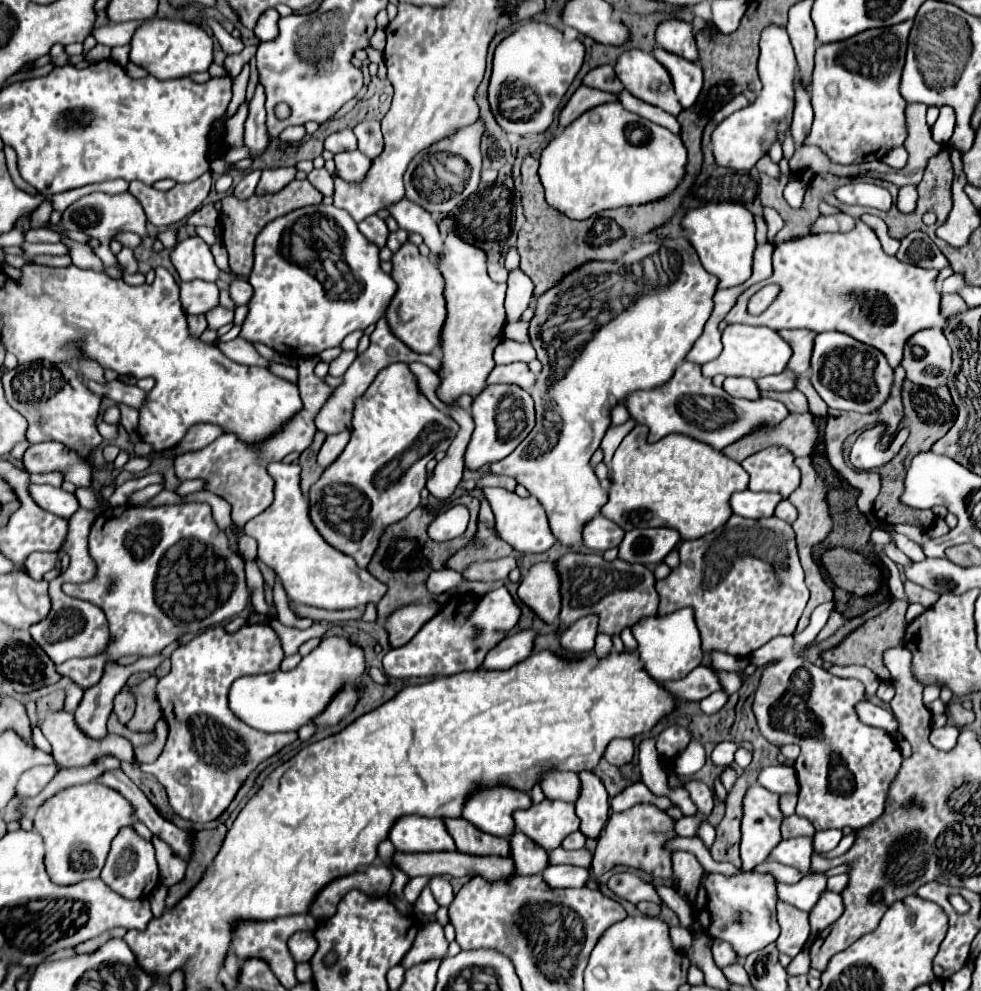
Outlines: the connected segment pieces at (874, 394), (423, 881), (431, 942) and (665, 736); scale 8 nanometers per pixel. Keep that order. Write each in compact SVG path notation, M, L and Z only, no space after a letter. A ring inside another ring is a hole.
M823 332L817 334L813 342L811 384L829 408L867 414L877 410L889 396L893 384L893 368L887 364L879 350L865 346L863 342L857 342L855 338L841 332Z
M421 876L421 878L411 878L411 880L405 884L405 888L403 888L405 900L407 900L409 904L413 904L413 902L417 900L417 896L421 894L421 890L427 886L427 882L429 882L429 878L425 878L425 876Z
M439 922L425 924L419 930L413 948L405 956L403 966L411 968L419 962L427 962L427 960L435 960L435 958L443 960L447 956L447 948L449 948L449 942L443 936L443 926Z
M667 726L659 736L657 736L657 752L663 764L673 764L675 758L687 748L691 742L691 732L683 726Z

